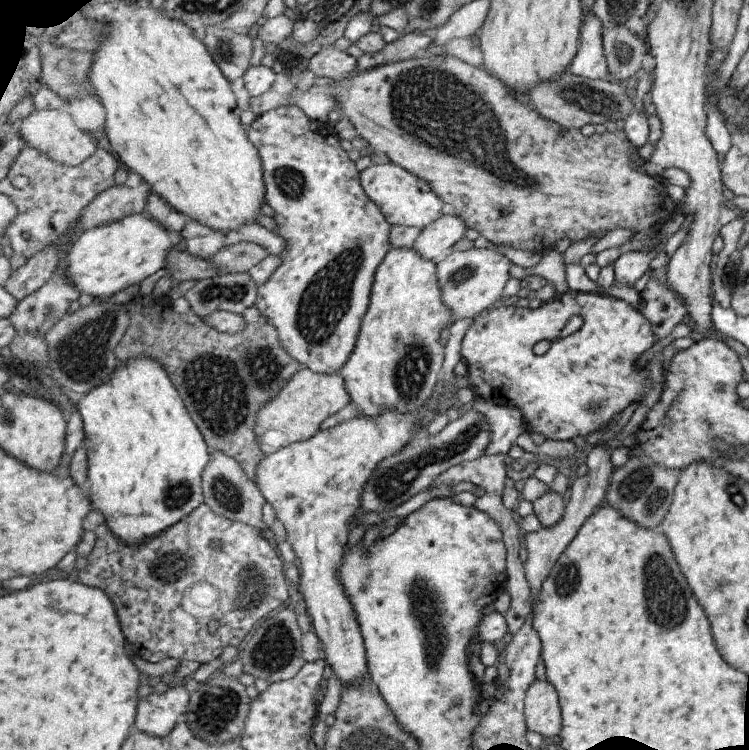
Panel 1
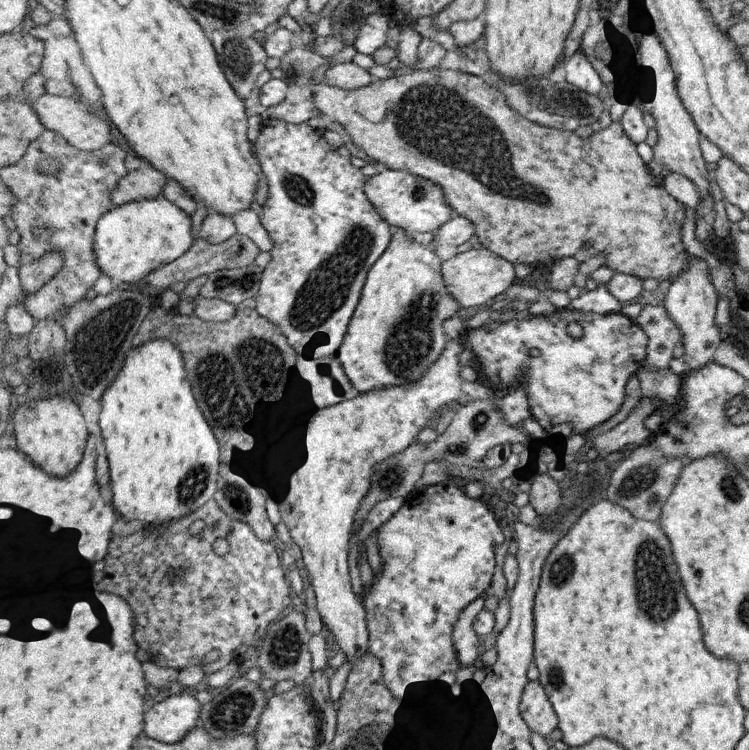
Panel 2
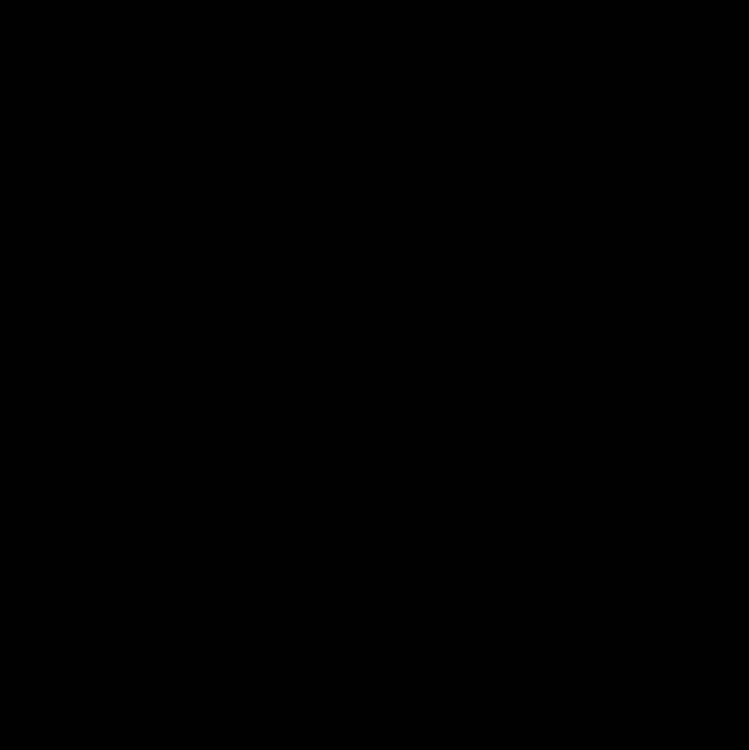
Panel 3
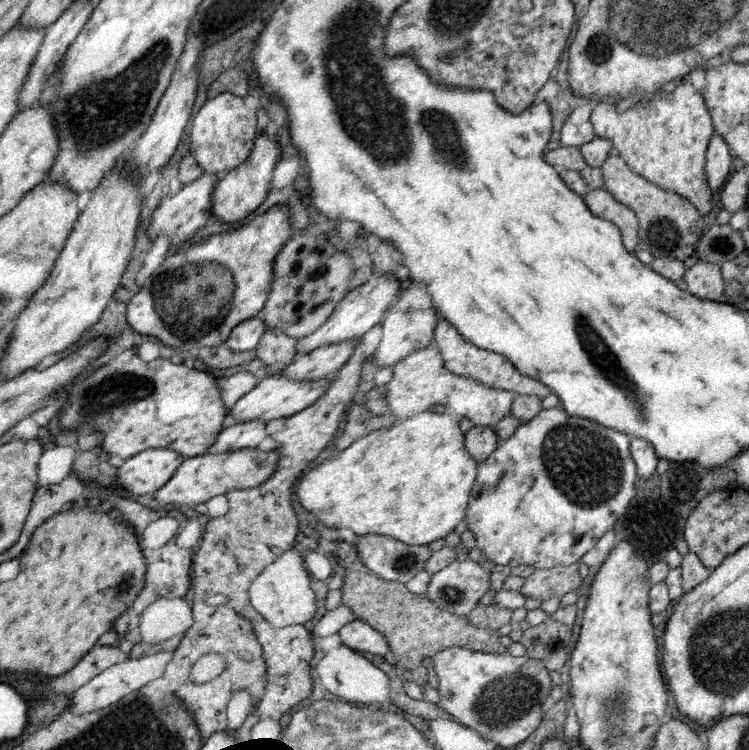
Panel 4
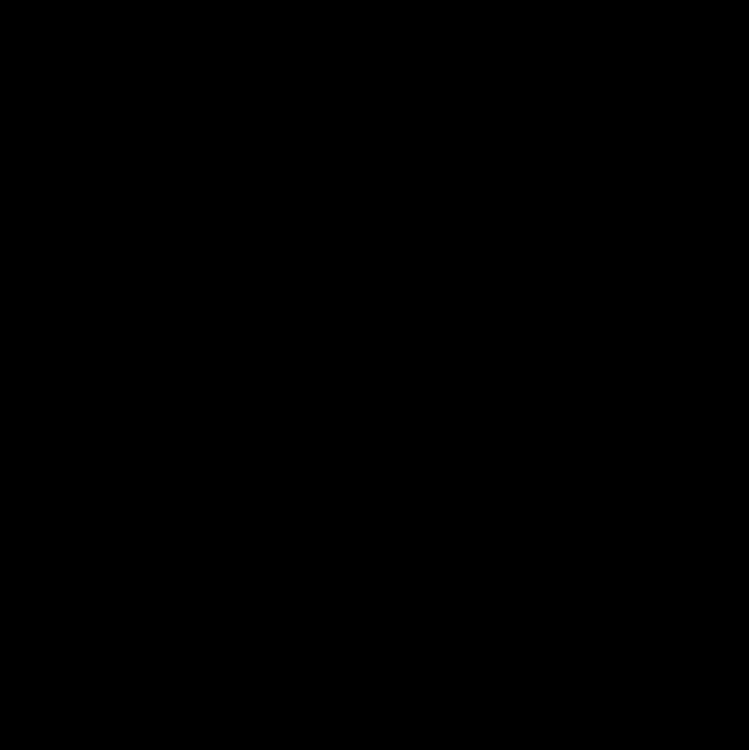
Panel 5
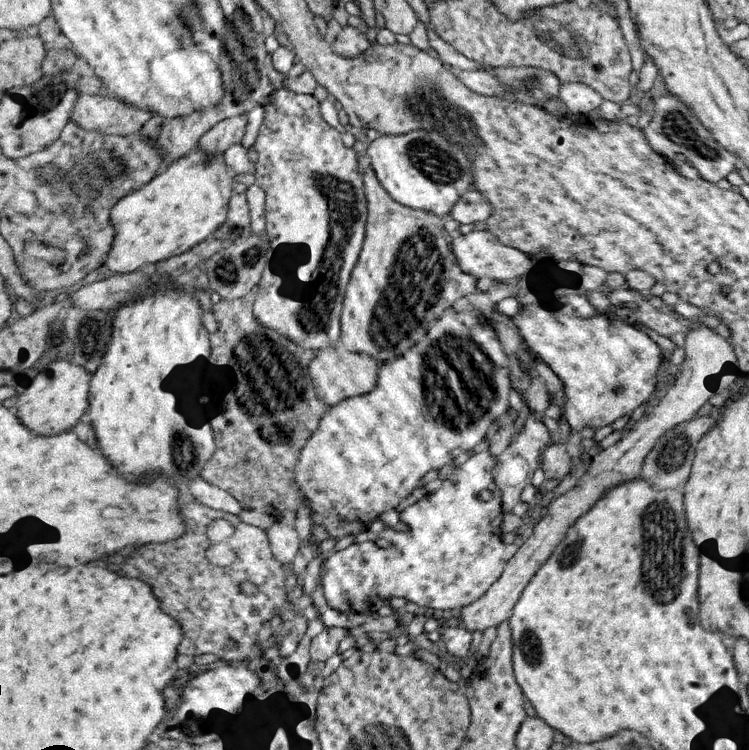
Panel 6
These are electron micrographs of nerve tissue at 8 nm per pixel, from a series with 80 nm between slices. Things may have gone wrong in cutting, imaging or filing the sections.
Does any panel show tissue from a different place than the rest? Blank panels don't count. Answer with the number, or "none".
4

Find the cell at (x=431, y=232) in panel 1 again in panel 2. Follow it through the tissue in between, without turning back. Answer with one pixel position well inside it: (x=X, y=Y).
(x=456, y=231)

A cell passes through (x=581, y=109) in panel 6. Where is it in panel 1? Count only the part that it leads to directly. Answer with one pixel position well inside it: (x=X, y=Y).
(x=589, y=63)

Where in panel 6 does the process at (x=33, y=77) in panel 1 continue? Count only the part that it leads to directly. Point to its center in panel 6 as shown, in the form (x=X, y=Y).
(x=19, y=63)

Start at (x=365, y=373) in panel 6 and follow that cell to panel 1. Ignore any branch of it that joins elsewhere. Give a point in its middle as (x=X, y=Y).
(x=295, y=415)

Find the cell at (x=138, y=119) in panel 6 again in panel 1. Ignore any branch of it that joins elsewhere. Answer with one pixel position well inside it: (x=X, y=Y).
(x=53, y=132)

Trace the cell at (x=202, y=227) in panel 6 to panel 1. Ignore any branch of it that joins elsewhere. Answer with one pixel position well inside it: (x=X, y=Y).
(x=107, y=261)

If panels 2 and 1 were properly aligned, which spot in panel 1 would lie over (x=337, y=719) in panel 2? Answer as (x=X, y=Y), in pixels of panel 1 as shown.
(x=330, y=714)

